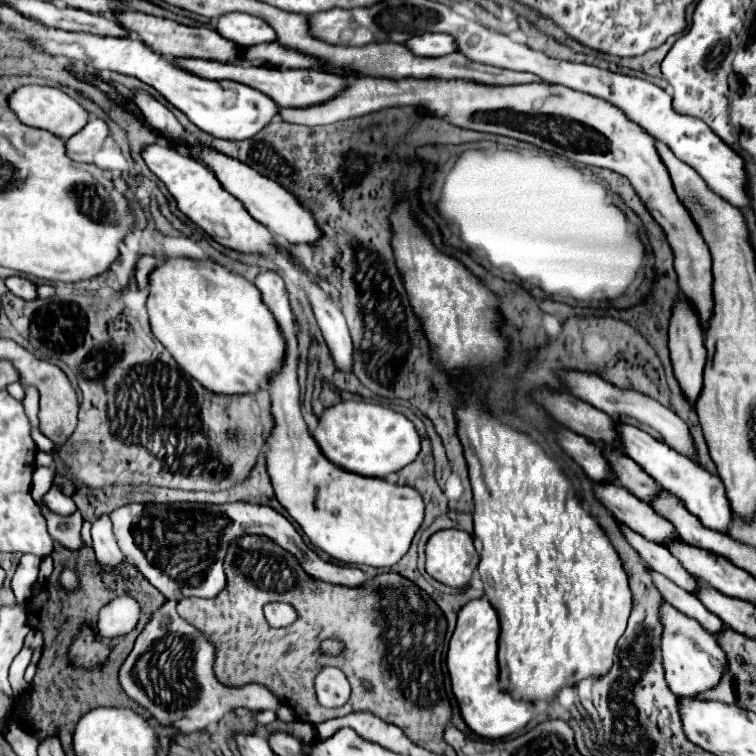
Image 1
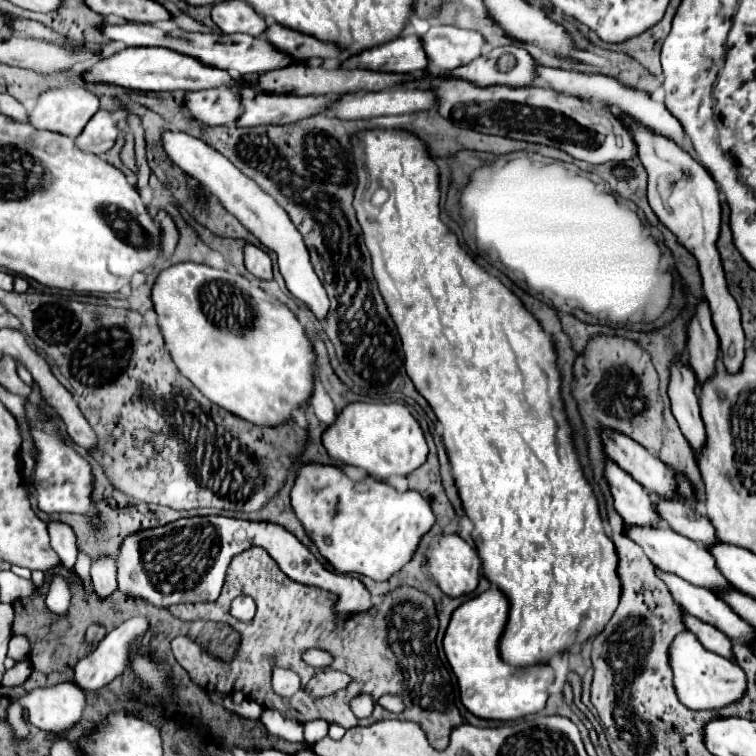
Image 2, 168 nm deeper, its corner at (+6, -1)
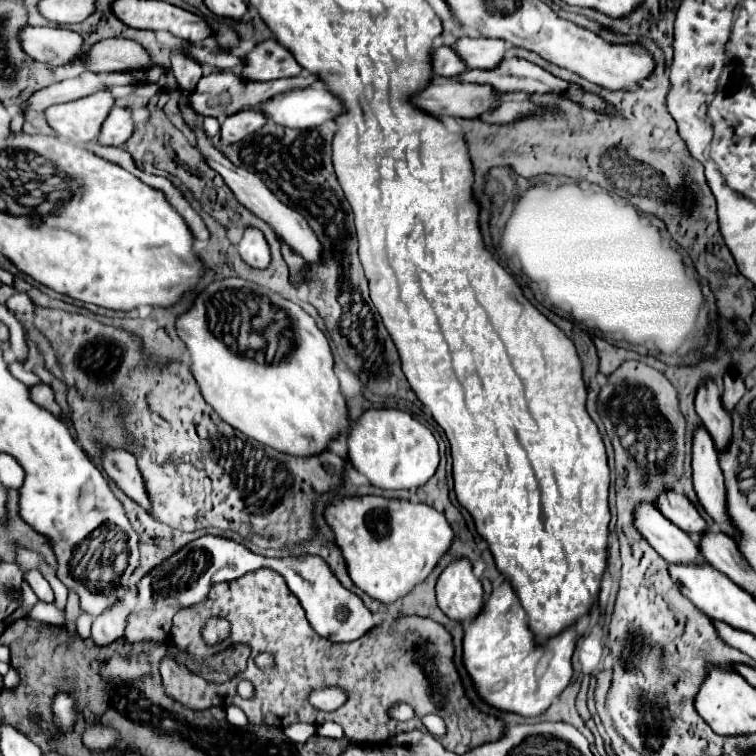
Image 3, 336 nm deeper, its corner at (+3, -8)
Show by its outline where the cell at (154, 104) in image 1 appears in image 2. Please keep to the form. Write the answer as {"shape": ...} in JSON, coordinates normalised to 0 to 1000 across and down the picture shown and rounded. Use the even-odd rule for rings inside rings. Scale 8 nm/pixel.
{"shape":[[[217,175],[214,185],[217,185],[217,198],[222,201],[225,209],[233,212],[235,220],[241,220],[257,235],[262,235],[267,246],[272,246],[272,251],[280,259],[286,259],[294,267],[294,272],[325,299],[325,304],[331,304],[352,328],[365,333],[368,354],[370,354],[370,362],[376,365],[378,381],[394,397],[405,399],[405,405],[418,415],[418,421],[429,423],[431,410],[437,407],[437,399],[431,397],[431,384],[426,381],[426,373],[421,370],[410,349],[410,336],[405,333],[399,310],[392,304],[378,278],[368,272],[368,267],[357,257],[352,257],[333,235],[320,230],[310,217],[304,217],[304,212],[299,212],[291,201],[286,201],[275,190],[270,190],[265,183],[249,180],[243,175]]]}

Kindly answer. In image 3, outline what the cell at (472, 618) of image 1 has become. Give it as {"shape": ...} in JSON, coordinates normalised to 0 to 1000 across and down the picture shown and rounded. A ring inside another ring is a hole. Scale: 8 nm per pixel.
{"shape":[[[668,769],[660,776],[652,779],[647,792],[642,795],[642,803],[636,806],[636,813],[623,819],[615,829],[612,843],[612,882],[618,893],[626,901],[626,909],[631,919],[649,933],[652,938],[668,940],[668,943],[684,943],[692,948],[710,948],[726,938],[734,922],[742,919],[742,914],[753,906],[758,885],[755,885],[755,866],[761,856],[761,829],[745,835],[734,845],[729,845],[721,856],[710,856],[705,837],[697,832],[694,808],[687,798],[687,790],[681,787],[679,776]]]}

